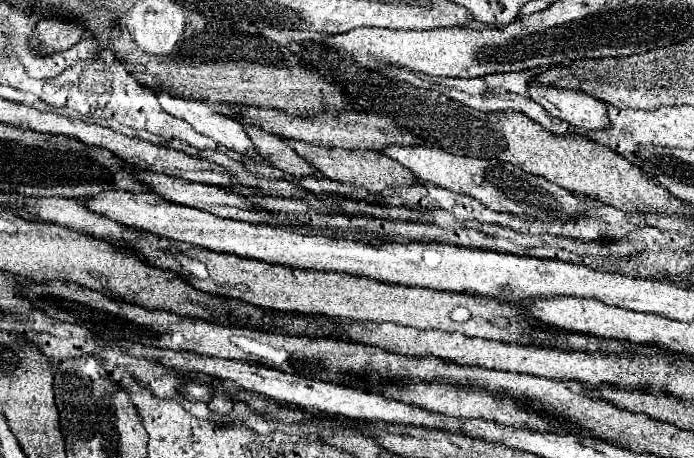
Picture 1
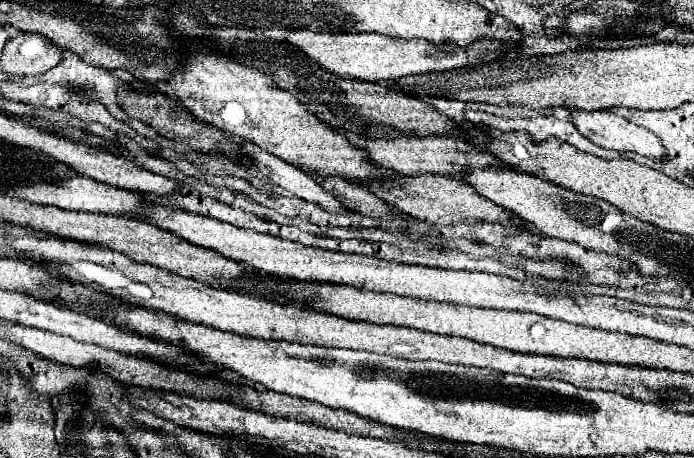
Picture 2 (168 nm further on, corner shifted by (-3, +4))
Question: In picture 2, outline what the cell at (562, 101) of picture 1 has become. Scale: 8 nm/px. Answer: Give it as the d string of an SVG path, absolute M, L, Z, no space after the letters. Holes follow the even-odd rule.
M608 110L572 112L572 118L574 118L574 126L580 130L580 134L602 148L616 150L616 152L636 152L640 156L646 156L646 158L658 160L658 162L666 162L666 158L668 158L668 152L656 134L652 134L646 128L640 128L640 126L636 126L636 124L632 124L632 122L624 120L622 116L616 116Z

